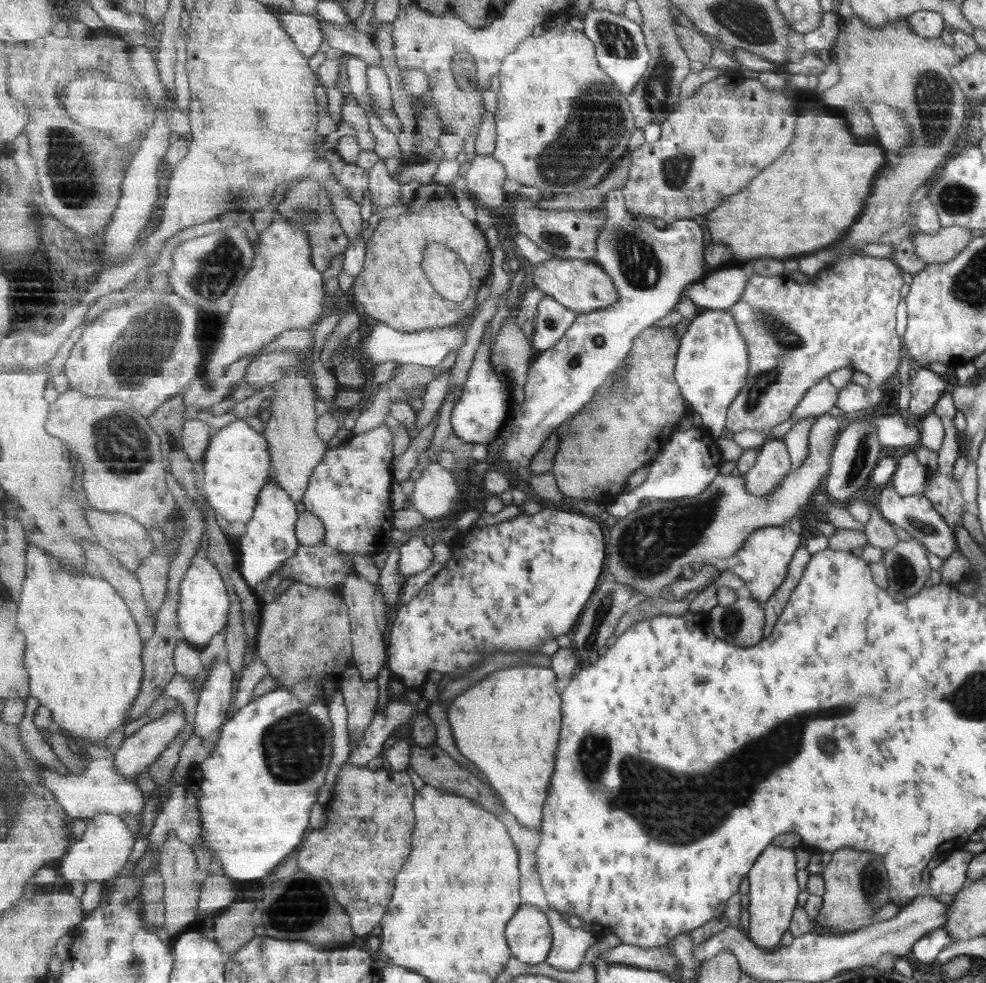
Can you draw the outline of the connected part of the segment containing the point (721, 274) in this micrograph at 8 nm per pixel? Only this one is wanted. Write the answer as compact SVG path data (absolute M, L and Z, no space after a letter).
M725 266L709 272L707 278L693 282L684 294L701 310L728 309L740 299L747 276L748 270L735 270L731 266Z

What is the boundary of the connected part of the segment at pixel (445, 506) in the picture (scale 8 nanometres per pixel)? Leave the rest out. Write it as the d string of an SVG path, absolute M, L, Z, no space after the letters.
M429 461L421 478L416 480L410 507L422 512L426 519L435 520L453 512L460 494L453 473L438 462L433 464Z

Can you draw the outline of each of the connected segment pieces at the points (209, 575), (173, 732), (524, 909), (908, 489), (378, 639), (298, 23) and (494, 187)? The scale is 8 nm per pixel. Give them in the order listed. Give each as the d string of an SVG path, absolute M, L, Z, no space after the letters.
M204 553L197 554L187 570L180 588L178 619L186 640L197 648L204 648L215 634L223 632L230 620L232 600L226 582L215 564Z
M181 705L125 738L114 756L118 773L132 779L147 772L183 730L185 714L186 710Z
M522 905L507 924L506 932L513 957L525 964L541 964L547 960L553 944L553 932L545 912Z
M912 450L899 451L897 468L891 475L890 485L897 496L913 496L923 494L928 470L916 460Z
M353 572L347 577L340 593L350 609L354 664L360 670L362 678L366 679L366 682L375 680L379 676L379 672L386 668L386 664L388 664L386 654L388 645L381 622L378 587L358 573Z
M285 12L285 14L281 14L280 20L284 30L291 35L305 58L313 58L319 52L325 34L322 31L322 24L317 21L317 18L314 18L313 15Z
M490 154L475 155L464 180L474 193L475 201L483 207L501 208L509 203L509 195L503 188L506 178L506 166Z

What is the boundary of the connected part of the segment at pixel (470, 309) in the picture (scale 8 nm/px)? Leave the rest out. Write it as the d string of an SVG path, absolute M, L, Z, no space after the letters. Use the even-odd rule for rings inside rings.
M442 185L420 186L415 193L415 199L410 203L410 208L402 214L397 221L401 222L401 232L403 238L399 242L391 242L389 240L389 232L387 232L387 242L374 241L377 234L370 233L365 241L365 261L363 270L357 275L357 279L353 282L351 293L358 305L361 305L363 311L370 315L373 319L381 323L388 324L391 328L401 332L419 332L425 329L442 329L443 327L457 325L463 322L465 318L471 317L477 310L477 294L483 286L483 281L491 274L491 264L493 264L492 250L487 246L487 238L485 232L479 230L475 221L467 219L467 214L461 214L455 194L450 187ZM430 242L440 242L454 250L461 260L467 265L472 276L471 294L463 302L453 302L443 298L433 283L428 279L424 268L421 268L421 262L424 261L426 250Z

